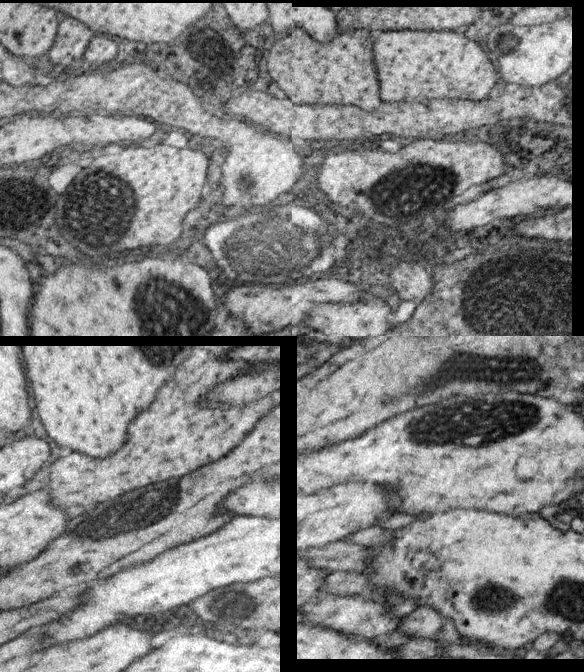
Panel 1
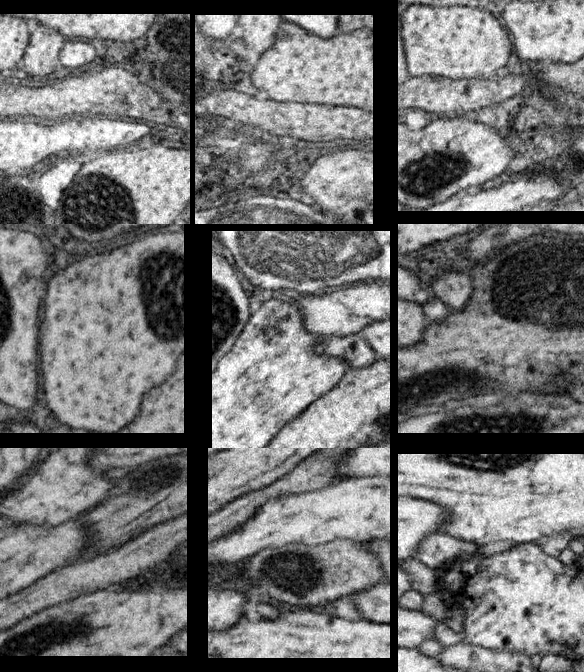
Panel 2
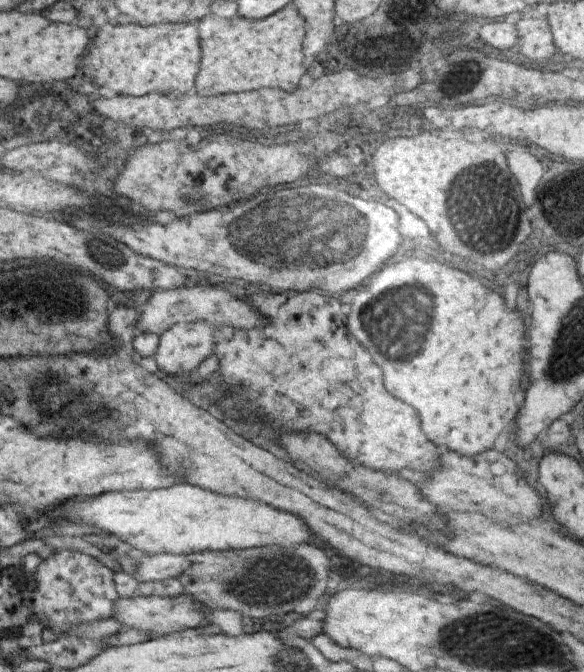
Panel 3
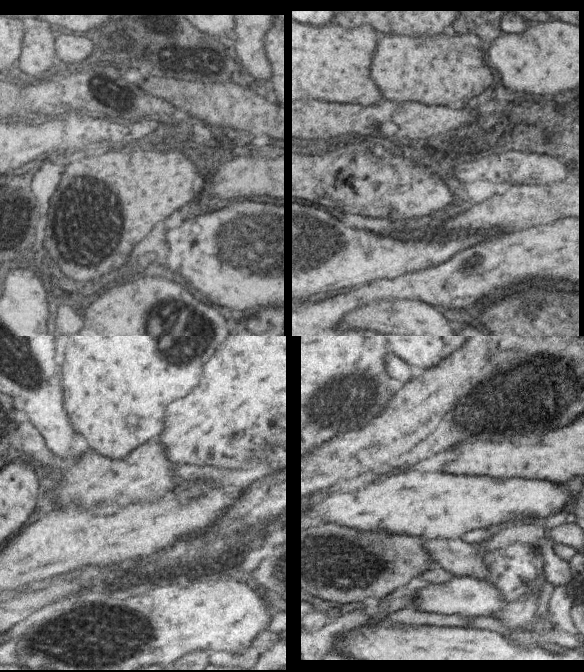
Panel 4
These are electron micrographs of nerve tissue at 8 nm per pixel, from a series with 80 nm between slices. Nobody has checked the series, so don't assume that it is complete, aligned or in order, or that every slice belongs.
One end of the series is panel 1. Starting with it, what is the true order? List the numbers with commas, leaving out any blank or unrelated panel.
1, 2, 3, 4

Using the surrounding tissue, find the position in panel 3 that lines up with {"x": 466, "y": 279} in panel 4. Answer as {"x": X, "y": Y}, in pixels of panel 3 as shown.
{"x": 112, "y": 269}

